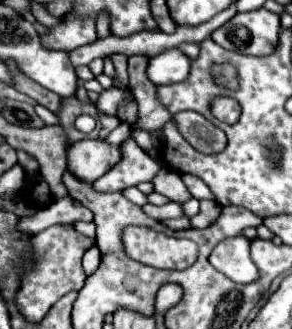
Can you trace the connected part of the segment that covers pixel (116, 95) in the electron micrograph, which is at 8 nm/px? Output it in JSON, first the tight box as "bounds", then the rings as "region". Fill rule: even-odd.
{"bounds":[96,90,126,116],"region":[[[106,90],[106,92],[100,92],[100,96],[96,100],[96,106],[98,106],[100,112],[116,116],[116,106],[124,98],[126,98],[126,94],[120,94],[120,92],[114,92],[114,90]]]}

